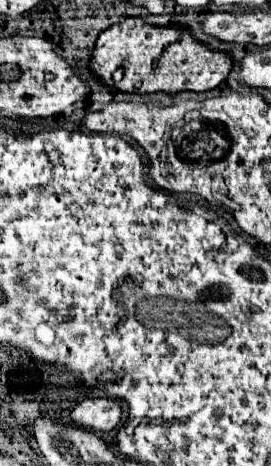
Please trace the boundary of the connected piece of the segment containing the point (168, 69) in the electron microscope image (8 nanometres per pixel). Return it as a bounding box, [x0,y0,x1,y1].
[89,17,233,93]

